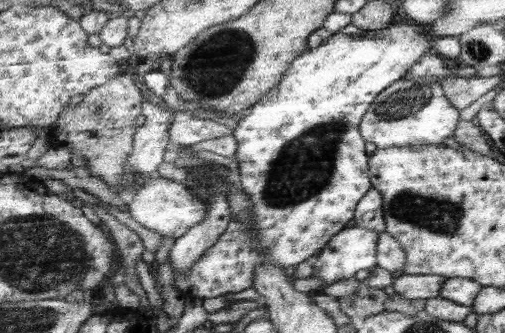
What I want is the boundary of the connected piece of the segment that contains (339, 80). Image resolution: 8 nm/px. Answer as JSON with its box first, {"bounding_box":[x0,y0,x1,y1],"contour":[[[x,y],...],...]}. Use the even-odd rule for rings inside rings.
{"bounding_box":[175,21,434,298],"contour":[[[396,21],[387,28],[379,30],[363,31],[359,35],[347,35],[341,32],[332,33],[331,38],[319,48],[310,49],[303,55],[299,55],[292,62],[292,66],[288,70],[288,74],[284,76],[281,84],[277,88],[270,90],[261,100],[258,100],[247,112],[244,113],[243,119],[238,121],[238,125],[234,128],[235,138],[239,141],[240,150],[238,150],[236,160],[240,171],[240,184],[246,190],[246,193],[253,201],[252,218],[242,222],[238,218],[233,218],[230,227],[223,233],[217,244],[213,245],[213,249],[205,253],[199,263],[193,266],[193,269],[185,275],[175,274],[175,288],[179,288],[186,295],[186,298],[217,298],[218,296],[227,295],[229,293],[241,292],[253,288],[255,284],[255,272],[261,264],[275,264],[279,268],[289,268],[305,262],[307,258],[311,258],[314,254],[319,255],[331,240],[343,231],[349,222],[353,220],[356,208],[361,199],[372,190],[372,176],[370,175],[370,156],[365,150],[367,141],[364,139],[360,131],[360,124],[364,119],[367,111],[372,107],[375,99],[392,84],[403,79],[408,74],[414,64],[429,55],[431,47],[433,47],[434,36],[430,33],[430,28],[426,24],[416,23],[415,21]]]}

